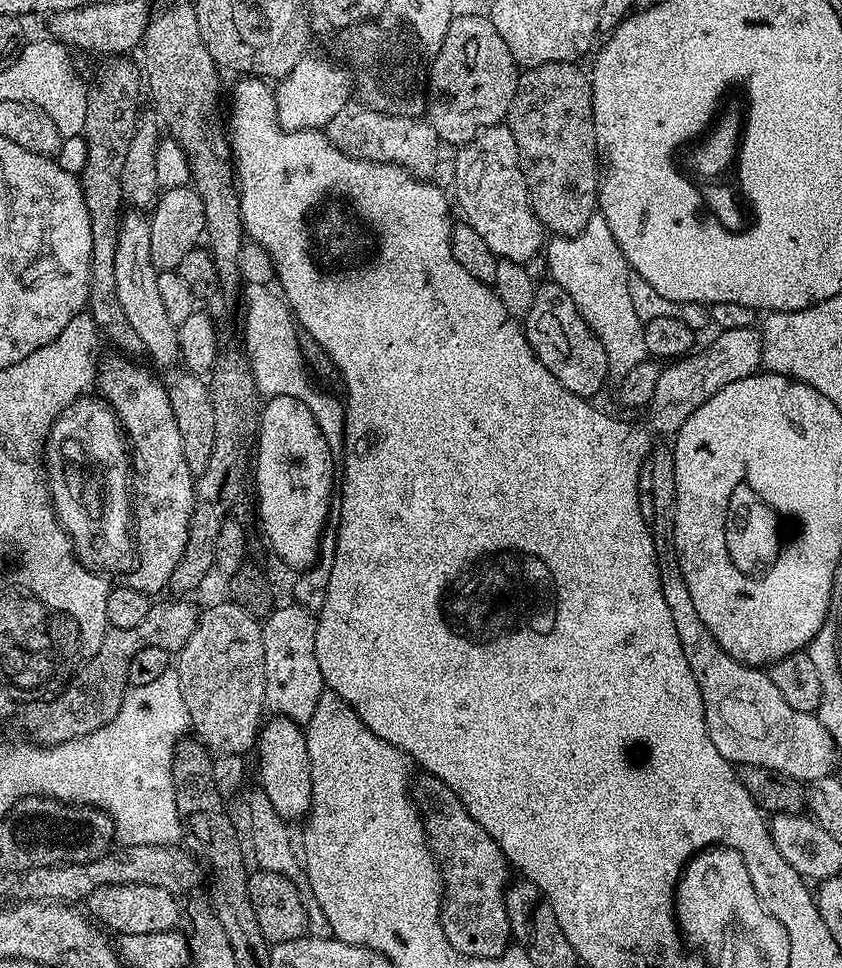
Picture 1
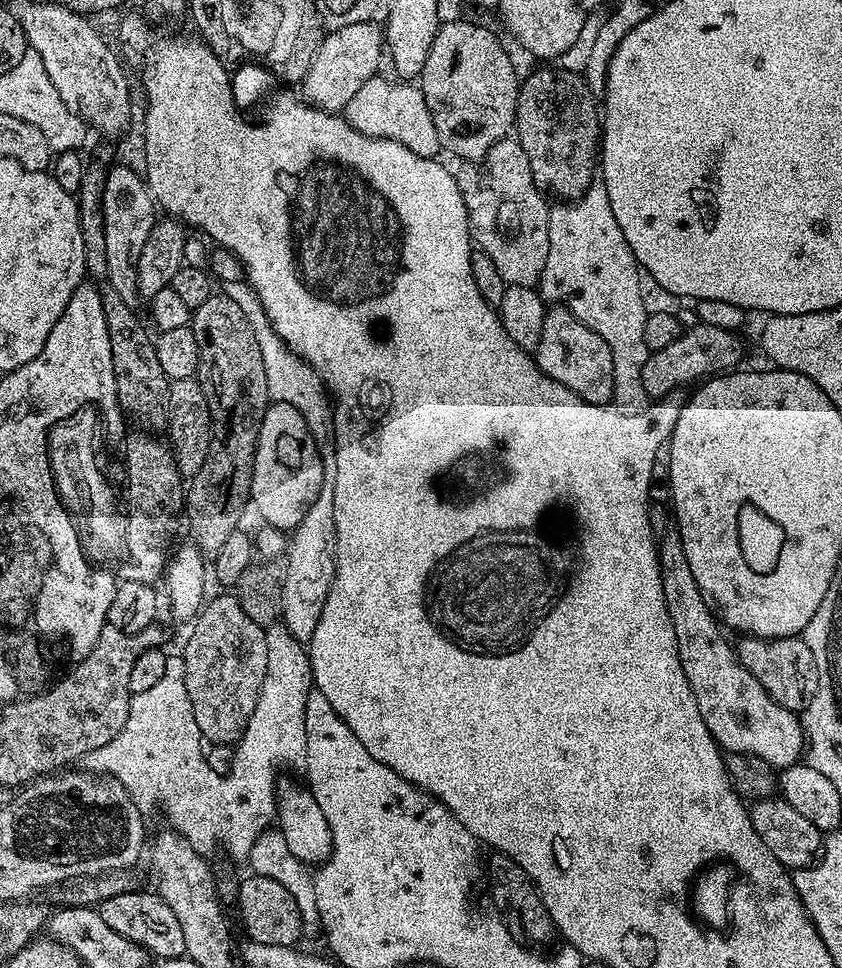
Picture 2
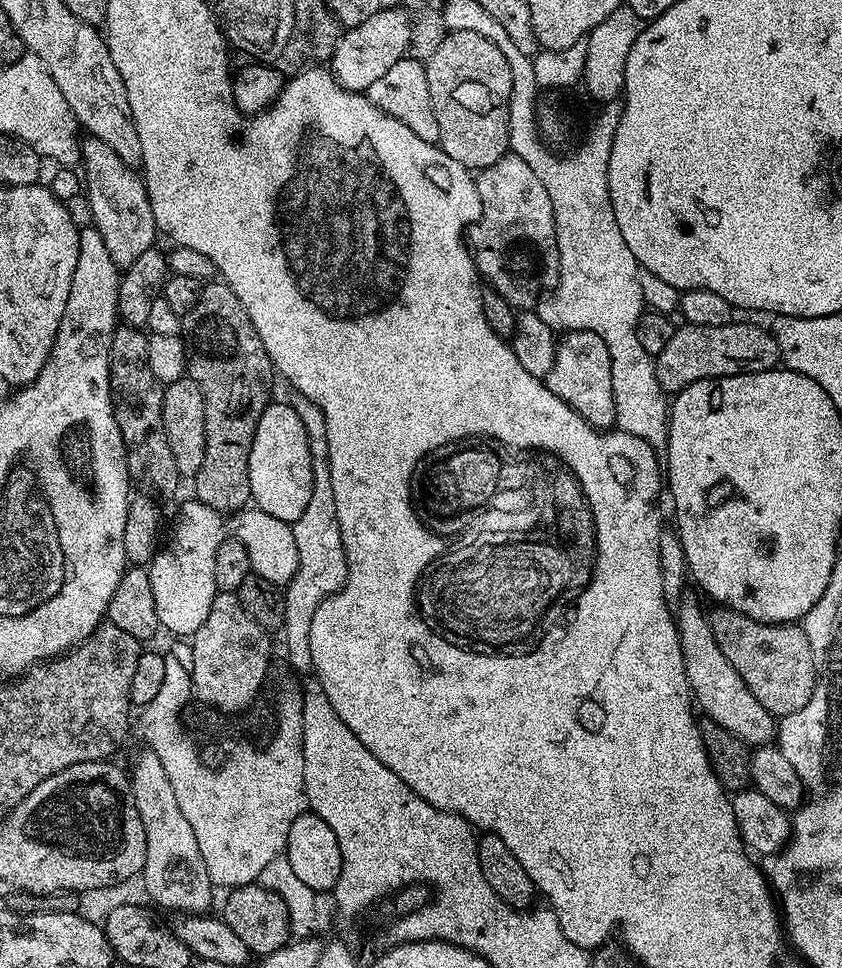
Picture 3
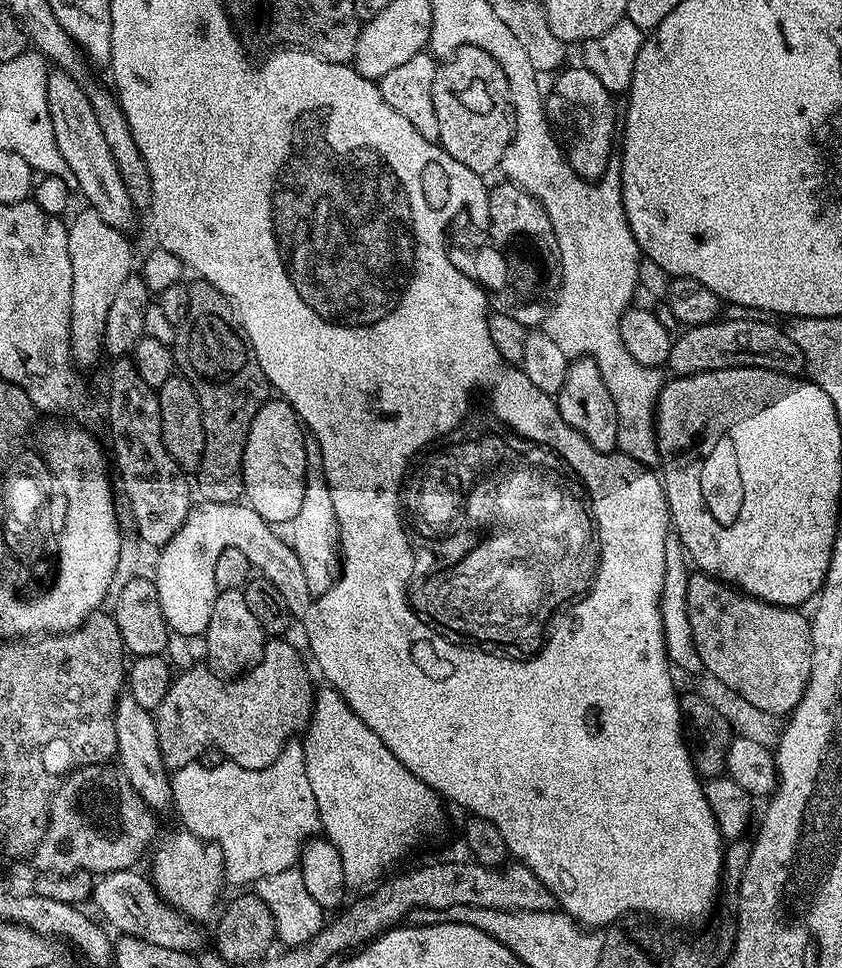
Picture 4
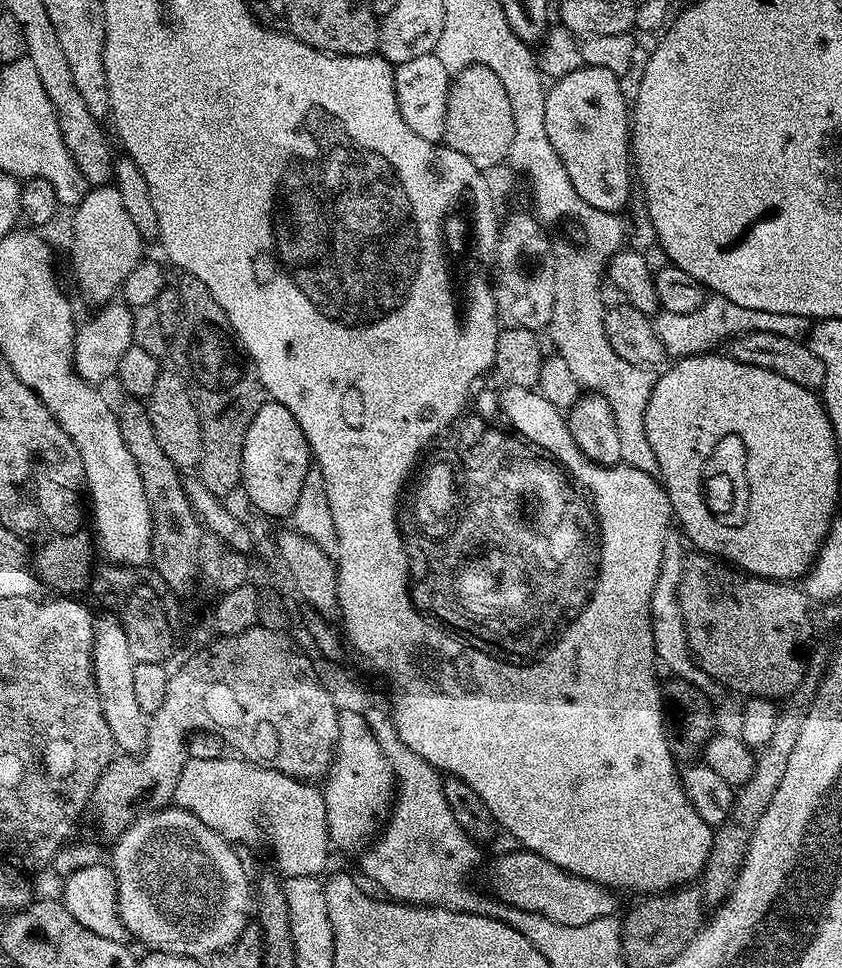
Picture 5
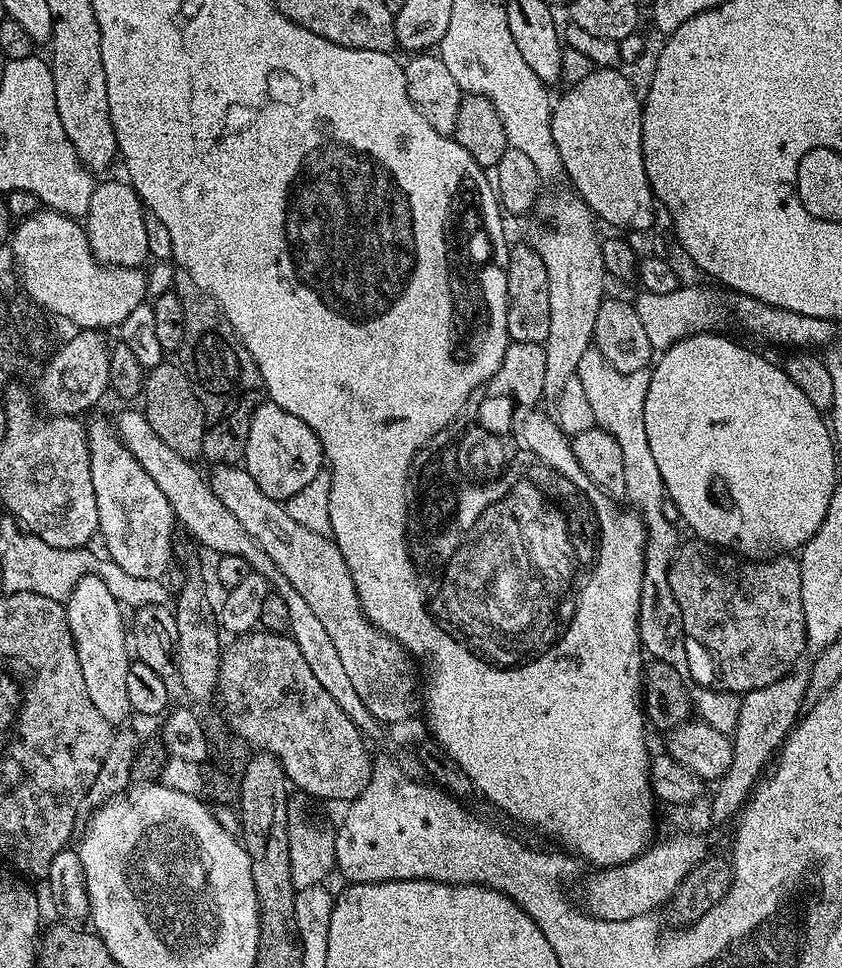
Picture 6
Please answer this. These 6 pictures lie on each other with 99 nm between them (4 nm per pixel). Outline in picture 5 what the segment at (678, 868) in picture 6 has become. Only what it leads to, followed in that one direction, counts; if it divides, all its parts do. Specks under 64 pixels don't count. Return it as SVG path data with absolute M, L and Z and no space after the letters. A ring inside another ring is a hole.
M515 850L516 852L508 852L505 856L500 856L496 861L489 863L486 868L486 880L496 891L496 896L504 904L516 908L517 913L533 912L542 918L550 918L550 922L561 923L562 926L583 926L586 923L594 922L595 919L606 919L611 917L616 911L617 893L611 888L605 888L603 884L587 880L581 876L570 874L566 870L562 870L558 866L554 866L554 862L550 862L546 858L542 858L536 852L527 850Z

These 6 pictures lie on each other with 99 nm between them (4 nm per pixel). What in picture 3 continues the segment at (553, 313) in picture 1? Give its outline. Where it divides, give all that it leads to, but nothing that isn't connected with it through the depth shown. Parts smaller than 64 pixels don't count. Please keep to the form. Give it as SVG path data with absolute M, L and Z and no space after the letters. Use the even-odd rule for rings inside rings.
M590 330L565 331L556 345L554 366L546 377L548 389L566 402L590 427L608 430L615 425L614 382L606 344Z

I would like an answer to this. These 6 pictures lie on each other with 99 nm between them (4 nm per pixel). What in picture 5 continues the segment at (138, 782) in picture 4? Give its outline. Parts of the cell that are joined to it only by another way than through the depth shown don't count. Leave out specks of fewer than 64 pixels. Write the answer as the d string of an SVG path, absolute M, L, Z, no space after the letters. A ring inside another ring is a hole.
M97 615L94 620L92 669L96 679L98 702L104 711L106 726L110 726L113 745L124 754L143 752L148 737L149 713L144 712L142 706L138 706L138 694L134 691L136 664L136 660L130 654L130 646L126 646L126 630L120 622L119 615Z

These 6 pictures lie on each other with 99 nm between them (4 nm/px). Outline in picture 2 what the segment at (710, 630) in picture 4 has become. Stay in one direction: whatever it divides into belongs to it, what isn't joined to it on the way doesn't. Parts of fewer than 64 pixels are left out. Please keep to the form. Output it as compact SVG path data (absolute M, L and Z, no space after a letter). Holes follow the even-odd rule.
M747 634L735 641L736 657L762 682L762 686L782 706L786 706L791 712L803 713L808 704L814 698L818 690L818 670L814 662L814 654L810 654L810 646L802 638L787 636L777 640L763 640L760 636Z

